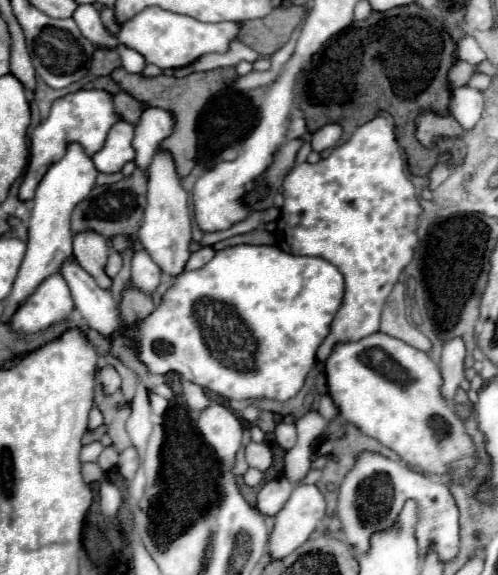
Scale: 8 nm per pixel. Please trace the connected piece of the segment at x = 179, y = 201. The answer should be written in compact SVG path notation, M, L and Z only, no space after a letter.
M156 149L154 157L152 157L152 163L150 163L150 169L148 169L148 203L146 203L146 209L144 209L144 219L142 219L142 225L140 225L140 243L144 245L144 249L152 255L154 263L160 265L160 269L168 275L178 275L182 273L184 269L184 263L188 261L190 257L190 245L192 241L192 227L190 227L190 211L188 211L188 195L186 191L182 189L182 183L180 183L180 177L178 177L178 171L176 171L176 165L174 165L174 159L170 153L166 153L166 149Z

